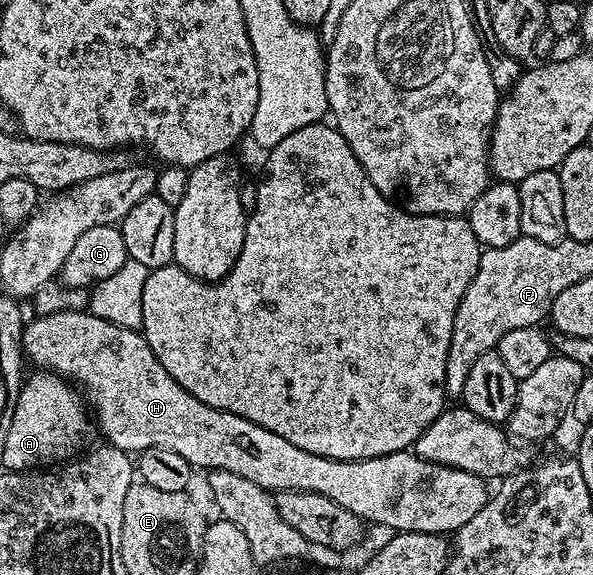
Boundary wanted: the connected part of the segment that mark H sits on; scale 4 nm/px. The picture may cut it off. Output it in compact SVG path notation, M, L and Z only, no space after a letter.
M78 309L37 315L33 319L30 325L28 322L24 326L20 348L25 348L26 355L37 364L34 366L38 370L49 370L60 377L75 379L95 414L96 428L100 432L102 429L109 436L106 437L108 444L117 449L170 449L175 451L175 455L183 455L183 459L198 470L235 471L235 475L243 475L243 479L251 479L251 483L259 483L259 487L270 491L290 489L318 493L339 503L339 507L351 511L362 522L374 521L377 525L386 525L389 531L453 535L468 521L475 519L475 515L469 515L469 483L479 483L482 478L471 471L425 461L412 451L362 461L336 461L323 455L311 455L311 451L303 451L303 447L287 443L283 435L275 435L267 431L267 427L259 427L246 417L207 407L207 403L195 399L195 395L179 387L179 383L163 371L163 363L155 359L151 347L138 330L112 325L107 319L99 319L94 313Z

